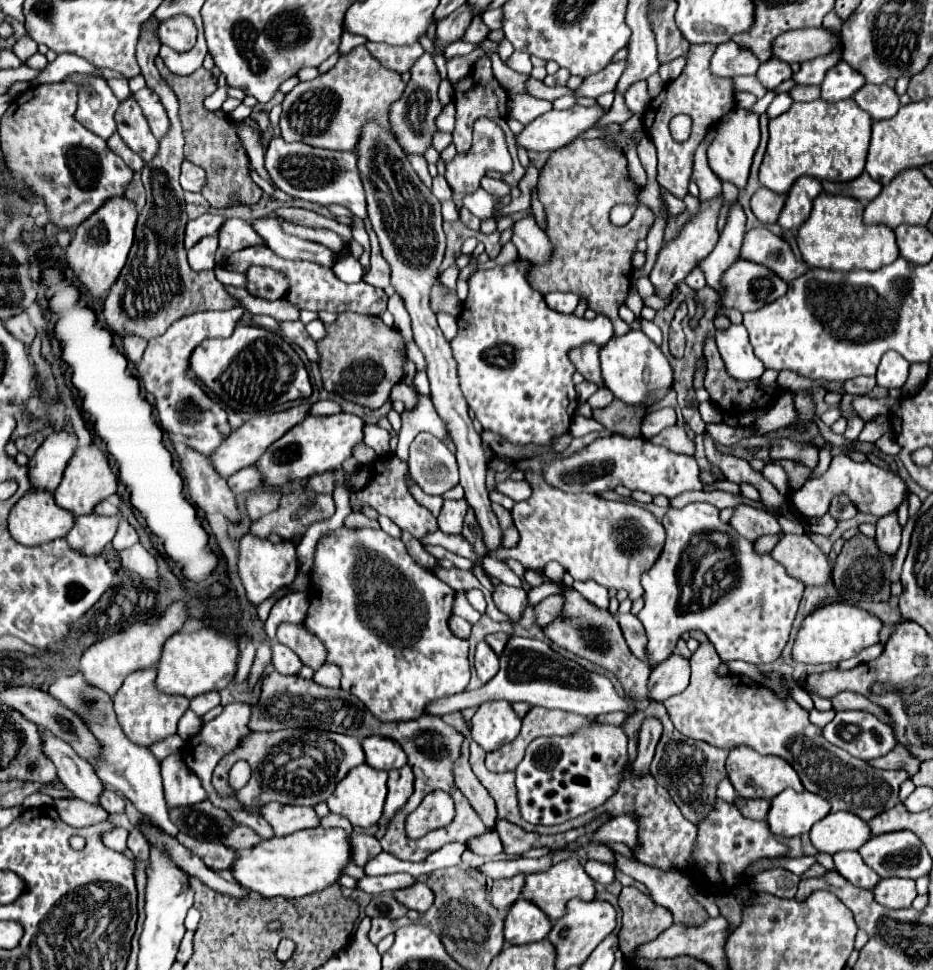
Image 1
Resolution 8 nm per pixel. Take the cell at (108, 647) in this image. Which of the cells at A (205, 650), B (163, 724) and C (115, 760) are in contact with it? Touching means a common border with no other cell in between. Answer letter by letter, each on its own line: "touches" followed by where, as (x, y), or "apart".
A: touches (162, 647)
B: touches (129, 674)
C: touches (93, 686)

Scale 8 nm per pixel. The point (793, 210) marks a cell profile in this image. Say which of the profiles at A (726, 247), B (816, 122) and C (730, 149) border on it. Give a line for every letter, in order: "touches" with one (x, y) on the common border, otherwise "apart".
A: apart
B: touches (803, 176)
C: apart

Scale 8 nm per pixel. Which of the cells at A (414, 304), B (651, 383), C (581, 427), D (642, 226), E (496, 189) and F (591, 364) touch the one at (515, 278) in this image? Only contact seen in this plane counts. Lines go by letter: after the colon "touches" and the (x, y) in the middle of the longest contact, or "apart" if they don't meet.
A: touches (457, 376)
B: touches (606, 341)
C: touches (571, 422)
D: touches (528, 282)
E: apart
F: touches (578, 347)

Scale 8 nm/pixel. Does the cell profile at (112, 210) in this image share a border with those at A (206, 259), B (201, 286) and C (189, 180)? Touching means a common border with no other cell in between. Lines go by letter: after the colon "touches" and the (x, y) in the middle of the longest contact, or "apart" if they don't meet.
A: apart
B: touches (126, 257)
C: apart

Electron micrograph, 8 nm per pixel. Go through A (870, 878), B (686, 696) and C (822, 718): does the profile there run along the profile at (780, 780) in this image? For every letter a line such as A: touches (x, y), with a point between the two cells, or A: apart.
A: apart
B: touches (773, 755)
C: apart

